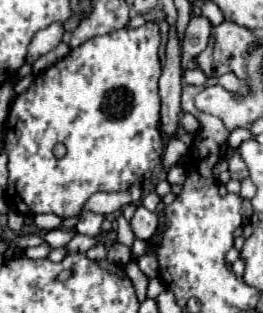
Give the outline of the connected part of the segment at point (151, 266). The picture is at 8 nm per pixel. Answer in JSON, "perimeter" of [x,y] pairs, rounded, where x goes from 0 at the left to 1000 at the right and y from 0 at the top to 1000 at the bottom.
{"perimeter":[[[570,799],[570,805],[555,805],[548,818],[532,818],[532,824],[525,824],[525,850],[532,850],[532,863],[540,863],[563,888],[601,882],[601,824],[593,824],[593,805]]]}

